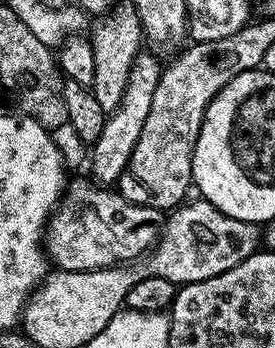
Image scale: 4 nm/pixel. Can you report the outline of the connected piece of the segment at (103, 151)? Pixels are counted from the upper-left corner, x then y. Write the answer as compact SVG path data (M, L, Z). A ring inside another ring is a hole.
M138 52L131 64L131 76L127 76L127 88L123 92L123 100L115 112L106 117L103 133L99 140L91 143L91 153L87 158L87 166L93 169L92 181L106 187L120 183L121 173L131 160L131 152L135 152L135 144L139 144L139 132L143 132L143 124L151 112L151 99L155 97L155 87L159 85L159 76L163 66L158 55L153 52Z

